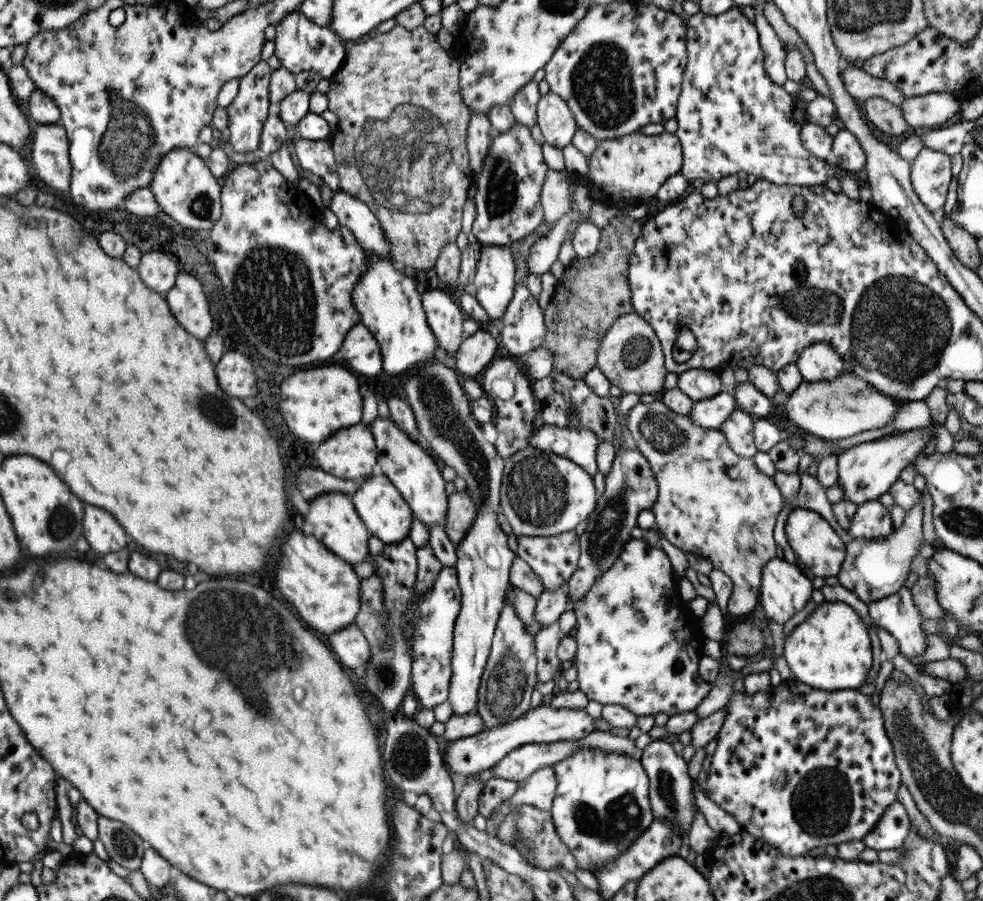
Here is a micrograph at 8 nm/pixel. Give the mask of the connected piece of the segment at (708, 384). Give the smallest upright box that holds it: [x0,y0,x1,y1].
[676,369,723,401]

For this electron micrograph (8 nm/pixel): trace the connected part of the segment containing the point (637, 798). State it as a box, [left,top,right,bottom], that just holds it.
[550,748,653,874]

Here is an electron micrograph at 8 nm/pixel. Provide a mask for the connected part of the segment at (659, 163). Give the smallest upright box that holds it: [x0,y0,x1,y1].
[568,131,681,203]

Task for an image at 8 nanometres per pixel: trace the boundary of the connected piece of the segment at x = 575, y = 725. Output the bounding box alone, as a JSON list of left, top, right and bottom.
[442,705,597,776]

